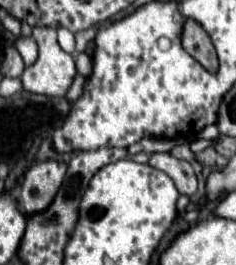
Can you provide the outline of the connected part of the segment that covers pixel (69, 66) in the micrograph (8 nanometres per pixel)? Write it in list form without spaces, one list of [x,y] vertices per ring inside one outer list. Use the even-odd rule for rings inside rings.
[[[33,27],[35,31],[35,41],[39,45],[39,59],[35,61],[35,65],[27,67],[21,75],[23,79],[23,89],[31,91],[31,93],[39,93],[39,95],[47,95],[47,97],[65,97],[65,93],[69,91],[77,69],[75,69],[75,59],[73,55],[65,53],[59,43],[57,43],[57,31],[53,27]]]

